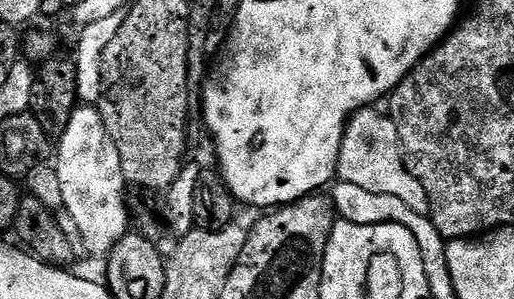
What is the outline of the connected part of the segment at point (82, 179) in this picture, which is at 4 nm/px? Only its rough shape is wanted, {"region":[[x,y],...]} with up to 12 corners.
{"region":[[76,107],[53,164],[89,252],[129,231],[117,147]]}

